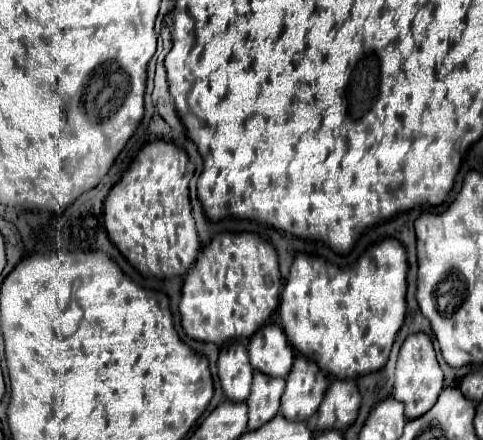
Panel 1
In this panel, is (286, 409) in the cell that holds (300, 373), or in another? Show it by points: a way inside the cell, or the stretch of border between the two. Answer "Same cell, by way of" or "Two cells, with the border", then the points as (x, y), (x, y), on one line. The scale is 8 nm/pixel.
Same cell, by way of (293, 391)

